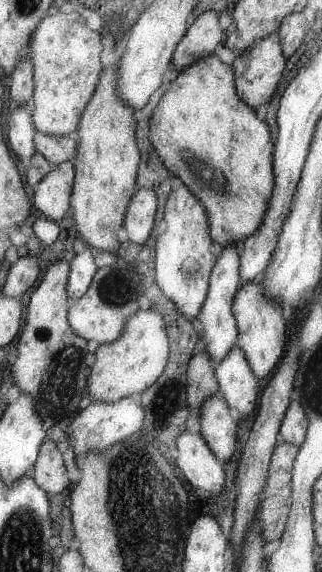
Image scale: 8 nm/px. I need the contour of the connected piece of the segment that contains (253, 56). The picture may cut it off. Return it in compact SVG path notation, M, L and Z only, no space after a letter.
M271 34L255 42L255 46L245 50L241 56L236 56L232 63L238 95L247 106L253 106L255 110L259 110L261 102L265 98L271 98L273 92L277 90L277 82L281 80L281 74L285 70L285 58L281 52L281 45L279 35Z

